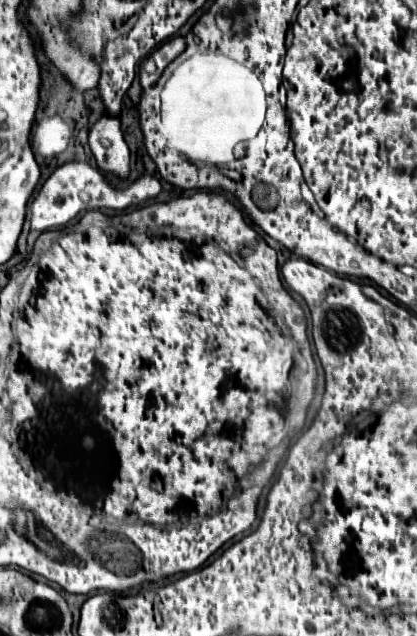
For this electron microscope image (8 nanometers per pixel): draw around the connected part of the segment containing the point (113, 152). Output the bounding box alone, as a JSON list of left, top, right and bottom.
[89,115,129,179]

